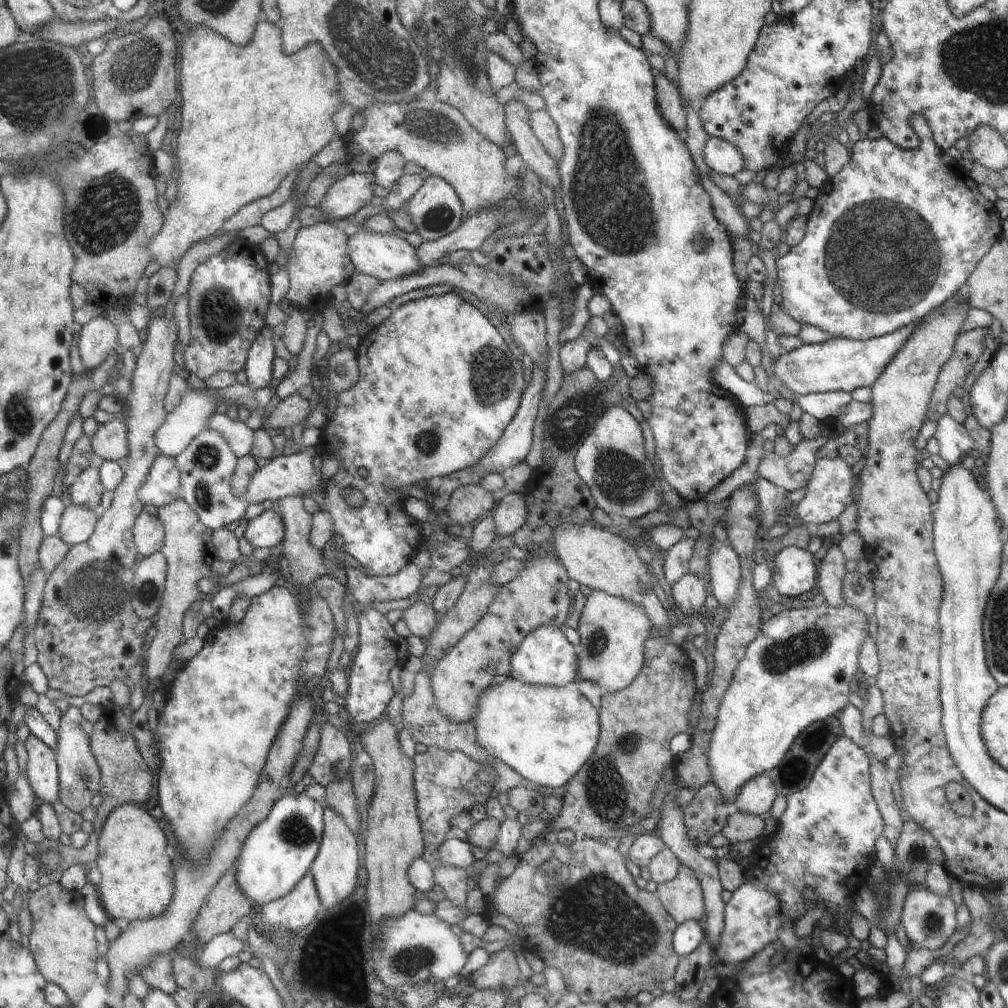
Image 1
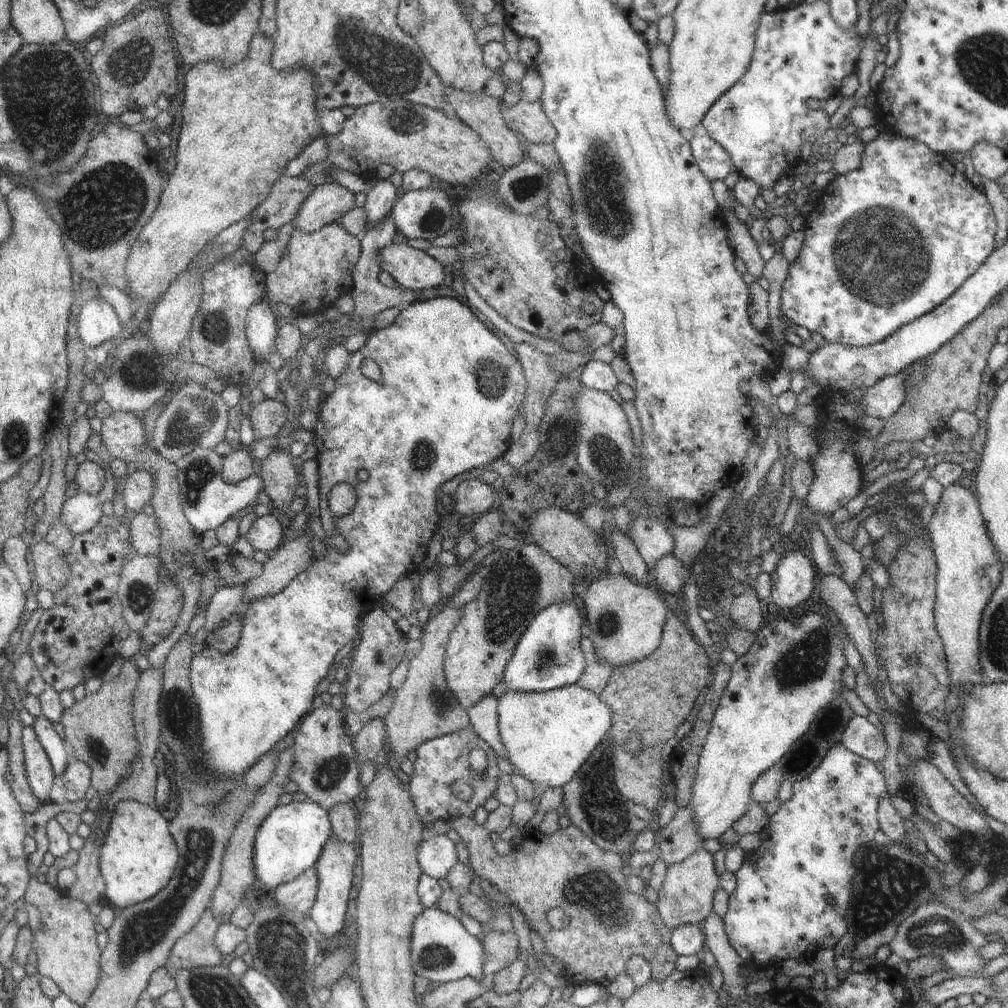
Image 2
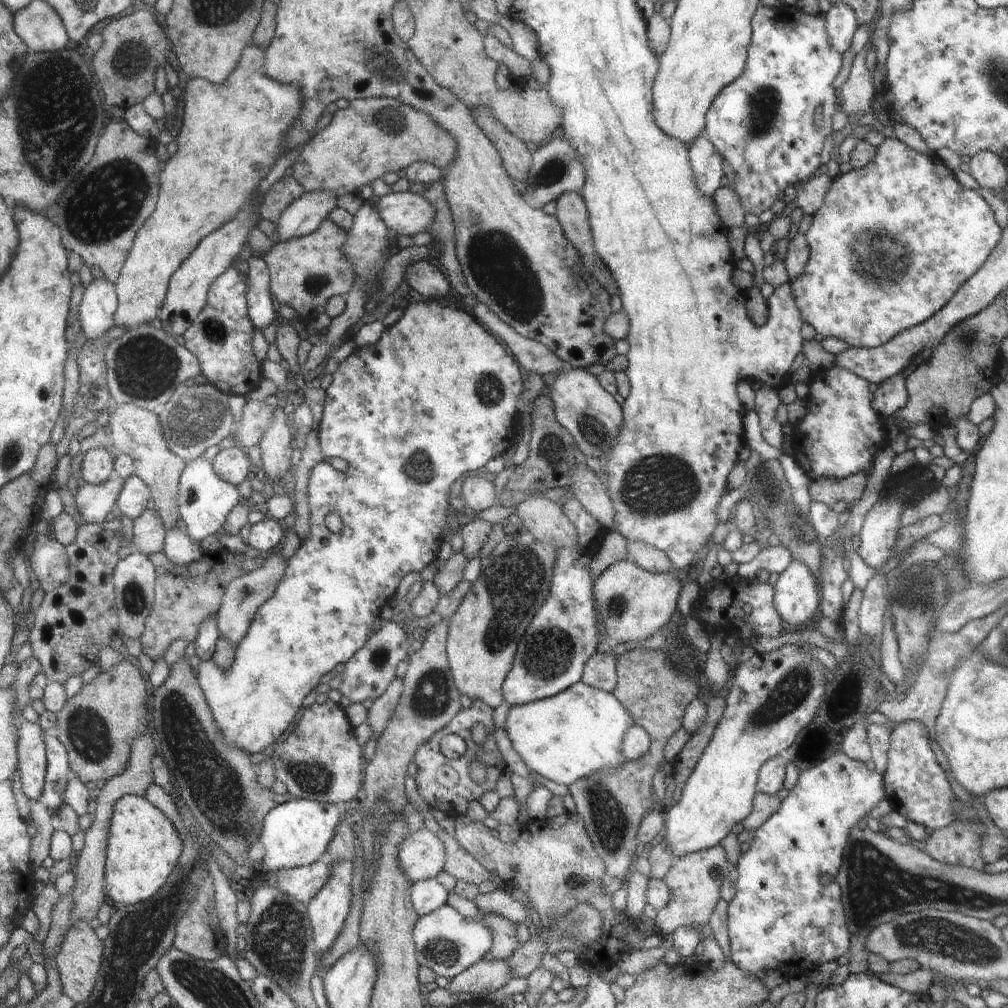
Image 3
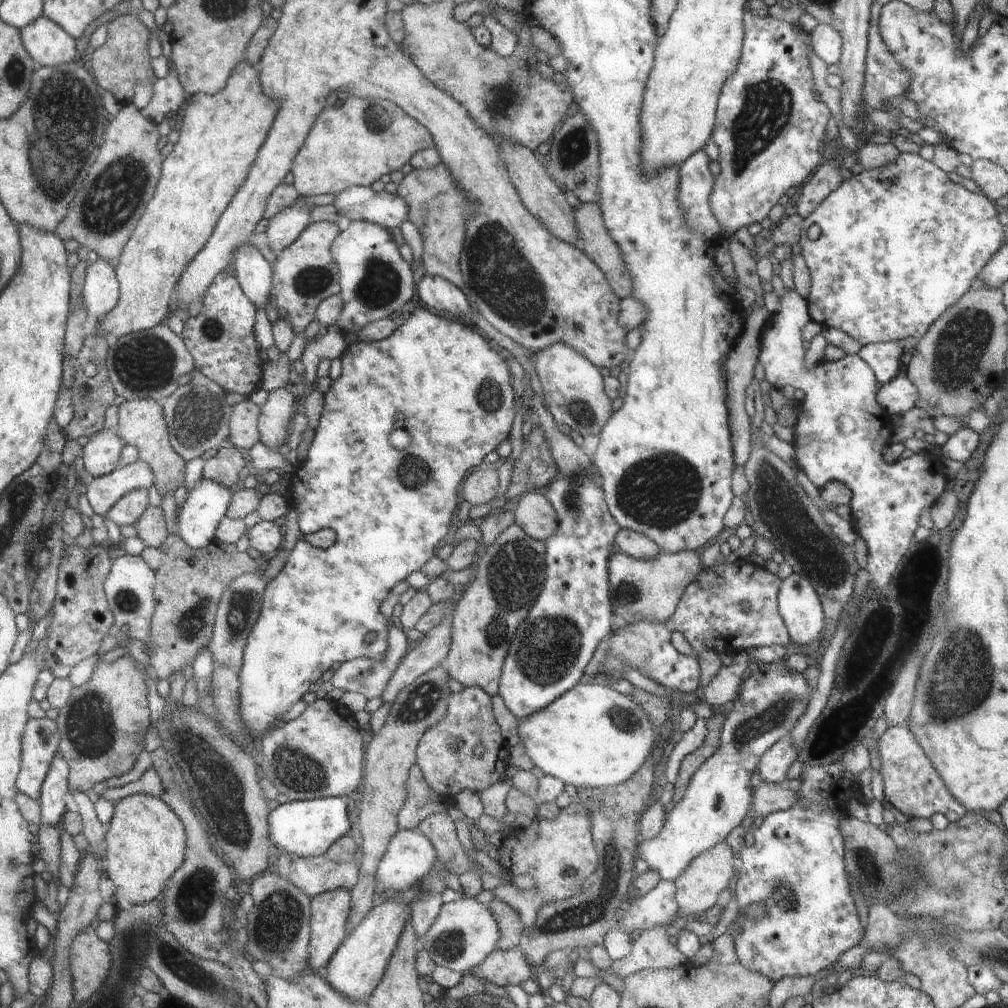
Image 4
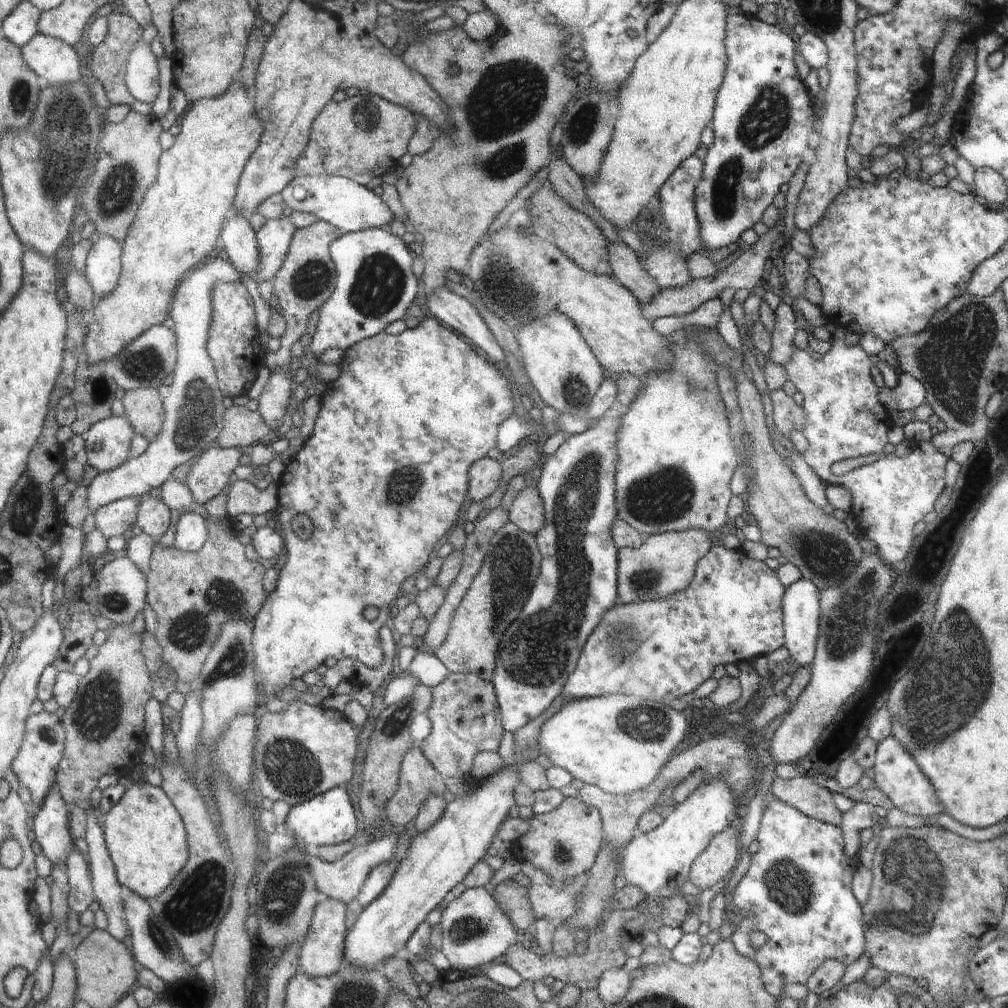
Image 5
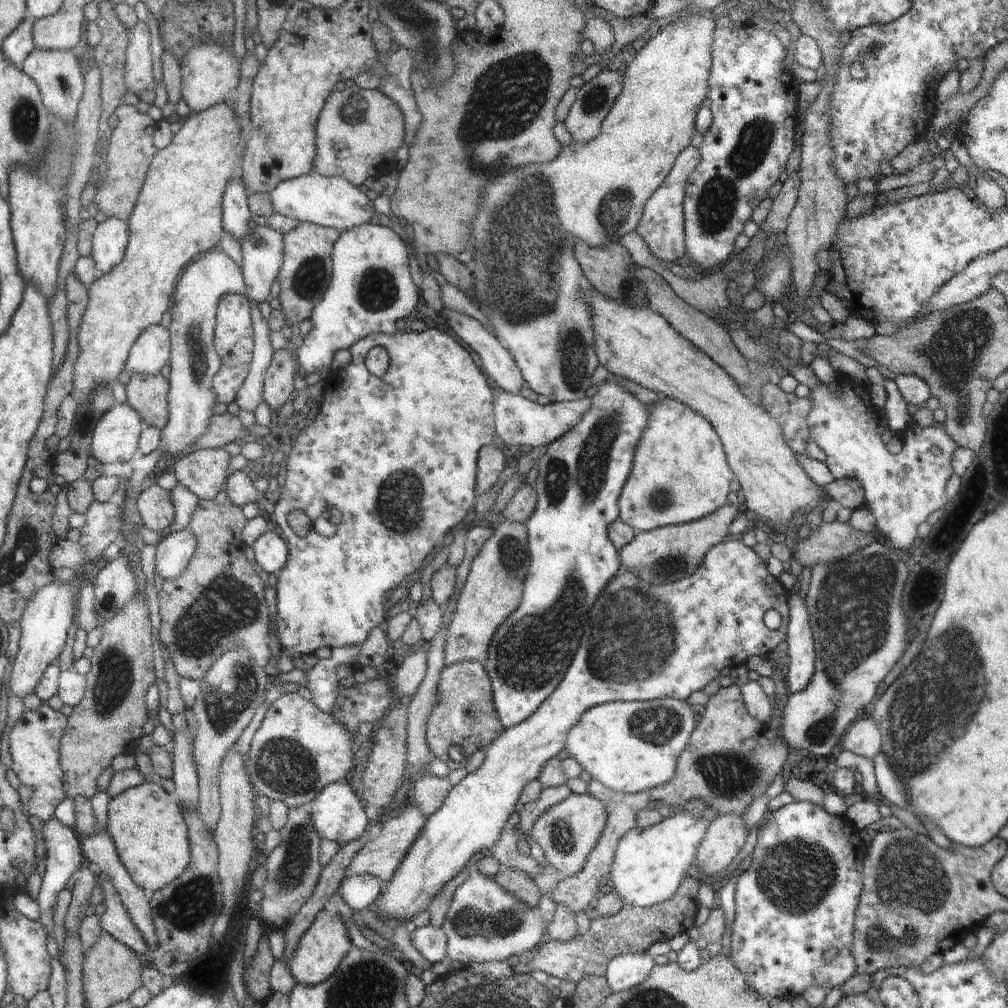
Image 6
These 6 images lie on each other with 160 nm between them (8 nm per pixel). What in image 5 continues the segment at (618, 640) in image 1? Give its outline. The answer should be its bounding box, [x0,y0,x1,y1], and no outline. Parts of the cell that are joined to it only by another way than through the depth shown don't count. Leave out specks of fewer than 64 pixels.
[618,529,717,606]

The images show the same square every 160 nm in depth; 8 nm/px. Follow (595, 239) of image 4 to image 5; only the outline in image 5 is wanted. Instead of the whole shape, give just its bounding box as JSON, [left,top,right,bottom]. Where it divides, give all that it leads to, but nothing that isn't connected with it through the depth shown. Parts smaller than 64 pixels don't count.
[607,241,660,303]

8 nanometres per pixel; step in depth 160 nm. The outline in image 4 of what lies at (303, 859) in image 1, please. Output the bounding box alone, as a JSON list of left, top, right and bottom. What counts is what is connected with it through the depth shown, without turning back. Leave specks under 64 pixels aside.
[269,797,348,856]

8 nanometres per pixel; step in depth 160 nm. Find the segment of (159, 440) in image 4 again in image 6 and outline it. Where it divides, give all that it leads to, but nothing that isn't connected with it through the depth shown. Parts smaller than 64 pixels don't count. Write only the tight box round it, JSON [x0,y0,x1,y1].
[127,374,171,430]

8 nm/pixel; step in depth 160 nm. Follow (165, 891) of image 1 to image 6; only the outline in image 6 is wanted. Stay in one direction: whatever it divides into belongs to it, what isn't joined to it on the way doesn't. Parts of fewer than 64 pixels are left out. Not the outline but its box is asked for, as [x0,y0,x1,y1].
[109,781,191,893]

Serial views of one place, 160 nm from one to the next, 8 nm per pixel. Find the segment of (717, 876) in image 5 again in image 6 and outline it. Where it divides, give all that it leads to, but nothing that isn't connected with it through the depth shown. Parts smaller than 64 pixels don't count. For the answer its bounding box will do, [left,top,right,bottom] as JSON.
[695,814,746,876]

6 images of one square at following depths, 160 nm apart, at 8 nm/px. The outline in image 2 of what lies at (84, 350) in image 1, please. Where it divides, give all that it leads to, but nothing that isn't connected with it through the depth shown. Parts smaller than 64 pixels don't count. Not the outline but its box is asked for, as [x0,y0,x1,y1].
[79,296,125,352]

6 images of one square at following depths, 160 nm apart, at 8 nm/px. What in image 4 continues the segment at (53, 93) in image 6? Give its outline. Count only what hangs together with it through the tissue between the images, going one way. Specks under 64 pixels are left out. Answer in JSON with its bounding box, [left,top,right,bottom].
[22,14,76,67]

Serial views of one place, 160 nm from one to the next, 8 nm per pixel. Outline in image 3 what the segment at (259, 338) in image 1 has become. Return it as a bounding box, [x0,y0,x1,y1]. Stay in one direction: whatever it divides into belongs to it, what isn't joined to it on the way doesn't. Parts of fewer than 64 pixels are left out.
[247,256,278,333]

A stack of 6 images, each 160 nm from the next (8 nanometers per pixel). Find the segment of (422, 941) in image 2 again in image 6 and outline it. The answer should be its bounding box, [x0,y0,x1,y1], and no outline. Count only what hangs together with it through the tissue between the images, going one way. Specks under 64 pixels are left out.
[442,863,544,965]

